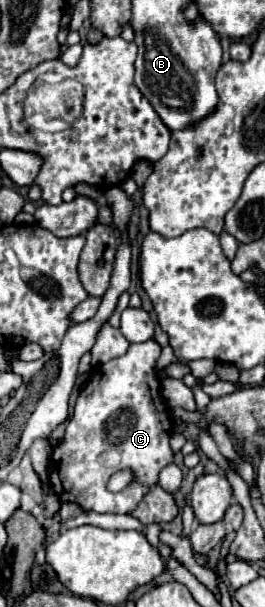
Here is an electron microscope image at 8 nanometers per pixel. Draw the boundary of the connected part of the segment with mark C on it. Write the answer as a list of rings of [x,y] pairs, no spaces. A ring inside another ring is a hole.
[[[156,340],[130,344],[126,354],[92,370],[88,384],[78,394],[72,418],[66,424],[64,440],[52,450],[52,490],[62,502],[74,502],[82,510],[130,514],[130,510],[134,510],[134,506],[140,502],[142,494],[146,494],[146,486],[150,486],[150,482],[156,484],[160,470],[174,460],[174,452],[170,450],[174,420],[170,408],[160,396],[160,380],[154,372],[154,364],[161,351]],[[124,468],[132,468],[136,472],[134,486],[130,486],[130,490],[122,490],[120,494],[108,492],[108,478]]]

